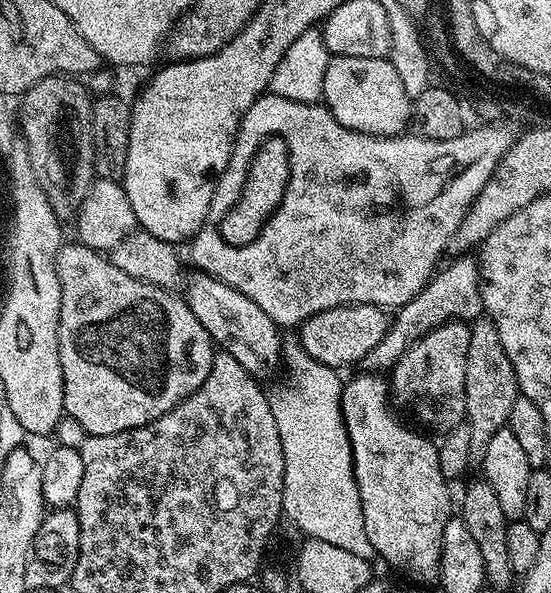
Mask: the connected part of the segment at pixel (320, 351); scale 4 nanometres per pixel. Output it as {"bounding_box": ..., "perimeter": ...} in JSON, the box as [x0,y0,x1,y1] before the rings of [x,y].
{"bounding_box":[299,304,391,370],"perimeter":[[[344,304],[331,310],[323,310],[299,325],[299,343],[315,362],[323,362],[323,366],[331,366],[344,370],[348,364],[360,365],[375,346],[383,339],[388,330],[391,316],[378,304]]]}

